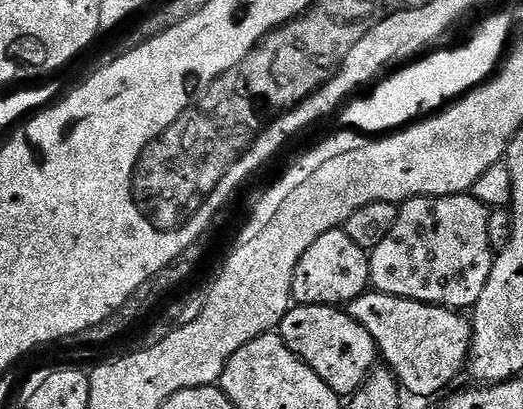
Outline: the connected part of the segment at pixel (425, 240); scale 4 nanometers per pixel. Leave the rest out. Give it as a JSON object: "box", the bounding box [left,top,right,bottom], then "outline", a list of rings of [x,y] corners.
{"box":[370,193,494,307],"outline":[[[471,193],[405,199],[399,204],[394,229],[390,229],[390,233],[386,233],[386,237],[382,237],[379,245],[370,252],[371,286],[387,295],[432,303],[436,307],[475,307],[478,297],[482,297],[482,289],[486,289],[494,258],[488,228],[489,214],[490,209]]]}

